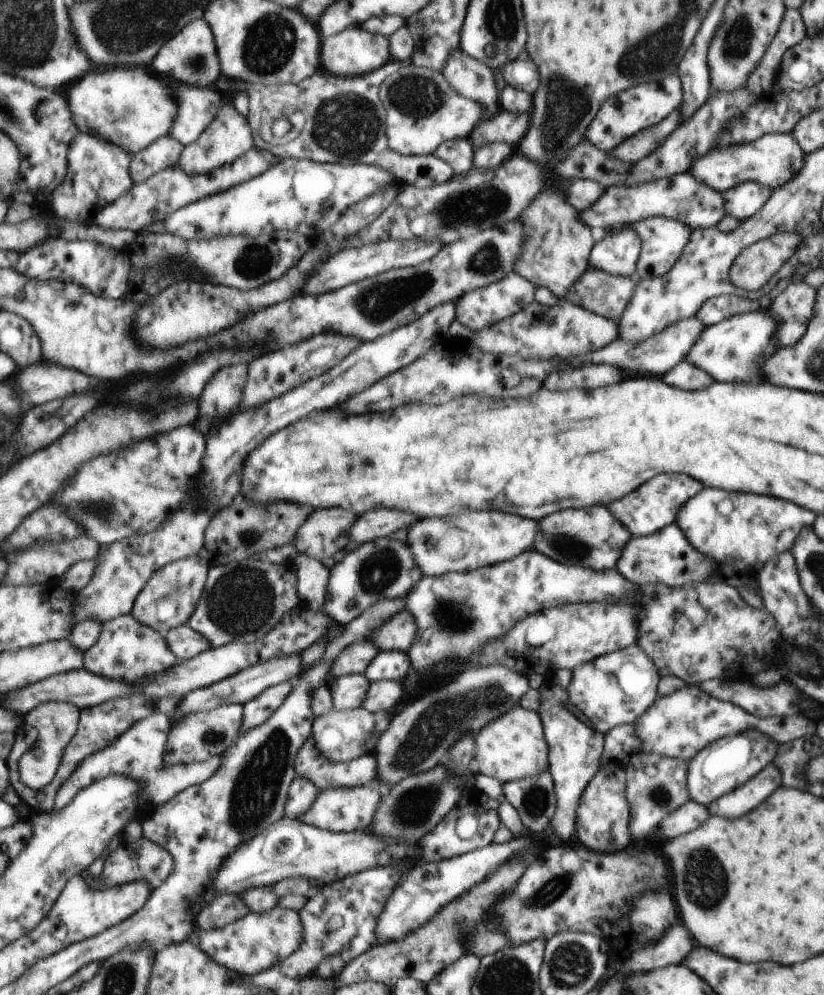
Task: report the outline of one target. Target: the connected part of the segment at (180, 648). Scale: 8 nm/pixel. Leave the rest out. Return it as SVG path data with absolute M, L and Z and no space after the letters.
M189 623L170 630L166 633L165 638L170 649L181 662L198 657L202 652L212 647L210 640L197 632Z

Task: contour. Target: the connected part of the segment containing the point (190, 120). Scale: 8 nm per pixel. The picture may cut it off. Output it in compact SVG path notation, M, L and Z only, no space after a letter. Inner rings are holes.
M169 80L168 83L172 83L172 91L180 104L178 118L170 134L186 147L196 143L200 136L211 126L211 123L224 106L223 96L221 96L221 91L217 90L217 88L196 87Z

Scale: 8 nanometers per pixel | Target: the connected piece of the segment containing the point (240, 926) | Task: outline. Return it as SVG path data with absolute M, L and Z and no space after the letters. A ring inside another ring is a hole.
M281 905L262 913L249 913L226 927L206 931L198 928L188 940L203 949L211 959L242 976L268 971L299 950L304 939L304 924L300 912Z

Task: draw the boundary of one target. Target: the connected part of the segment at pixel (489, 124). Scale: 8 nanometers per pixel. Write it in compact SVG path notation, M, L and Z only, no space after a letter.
M499 110L492 117L479 122L468 139L475 149L489 143L507 143L515 147L526 134L529 124L528 116Z

